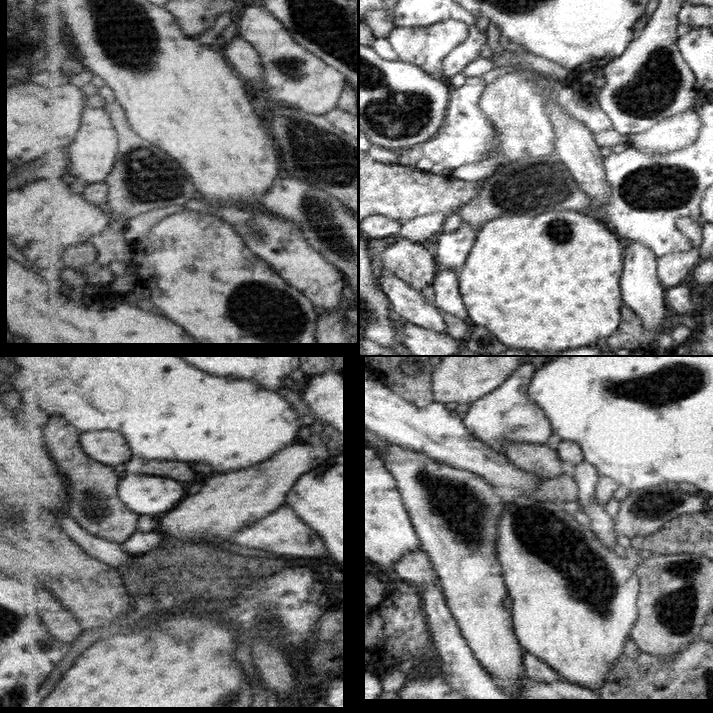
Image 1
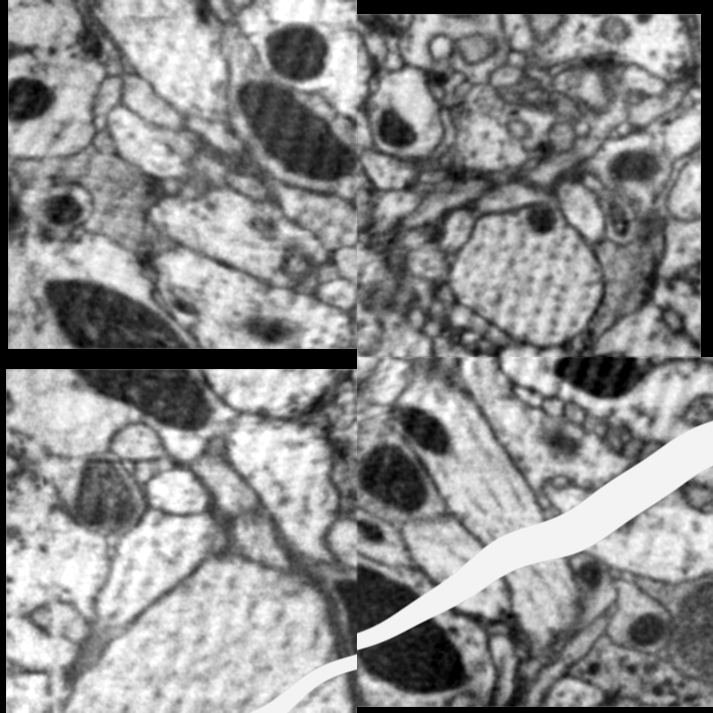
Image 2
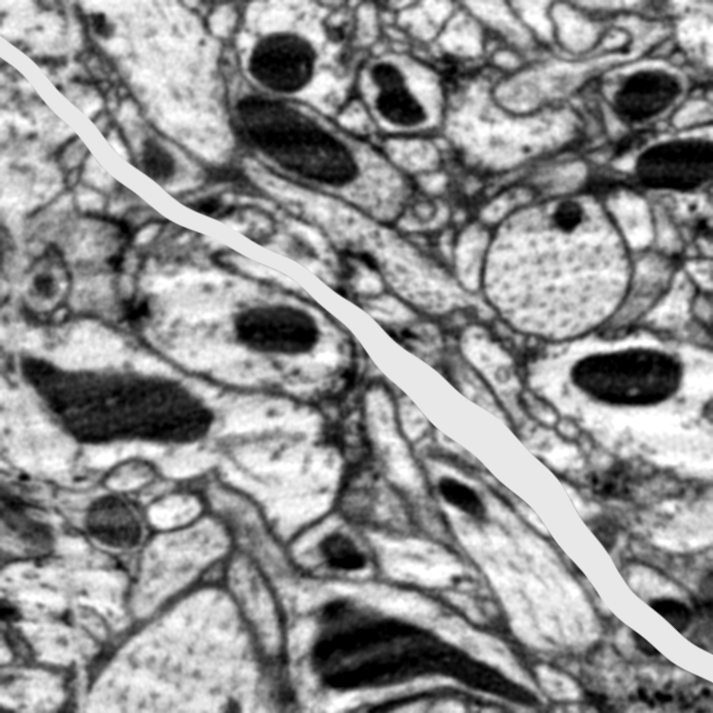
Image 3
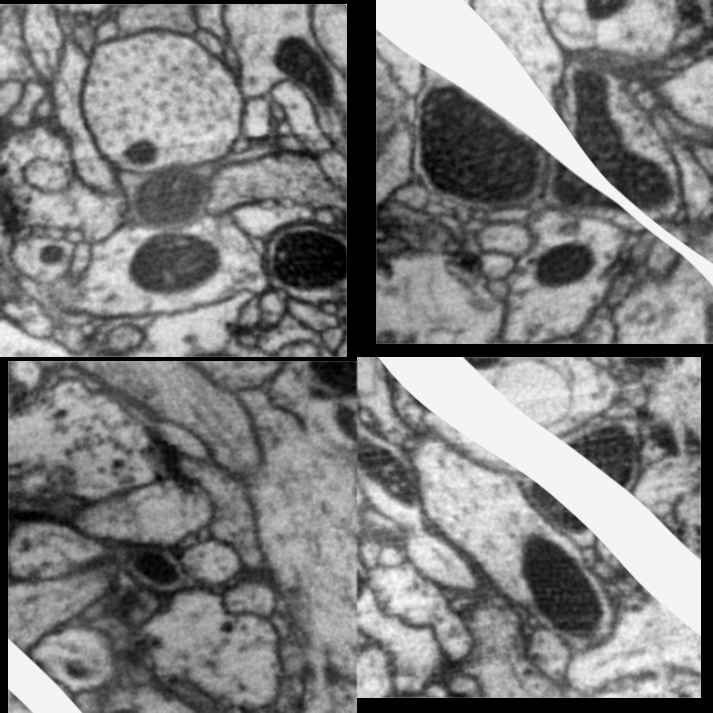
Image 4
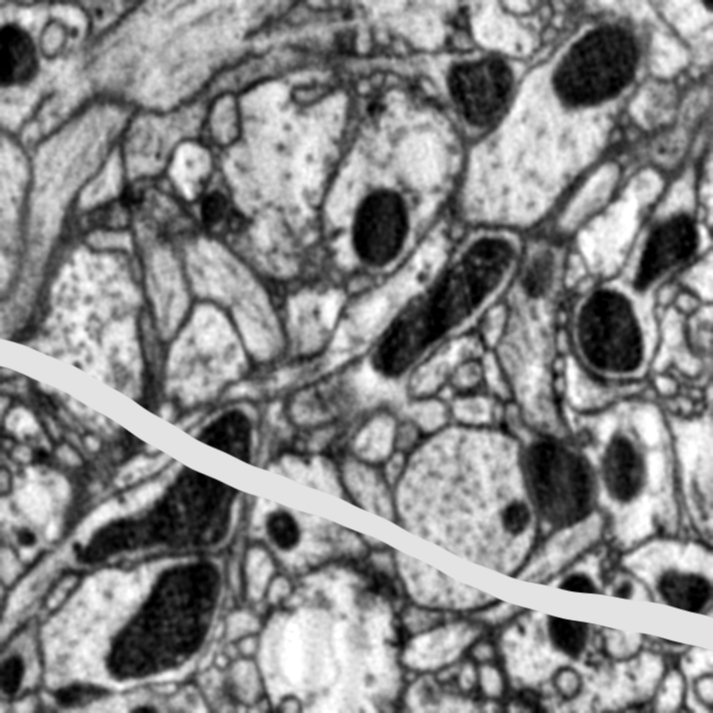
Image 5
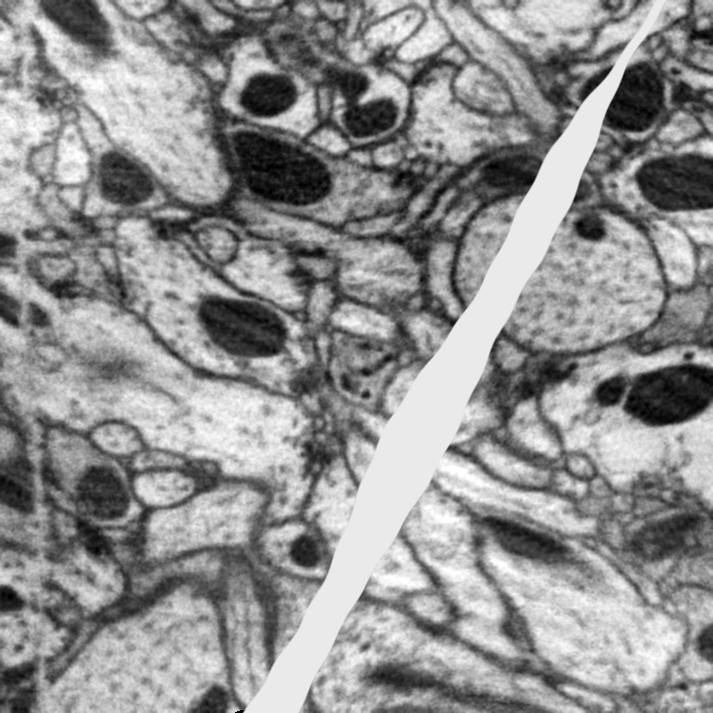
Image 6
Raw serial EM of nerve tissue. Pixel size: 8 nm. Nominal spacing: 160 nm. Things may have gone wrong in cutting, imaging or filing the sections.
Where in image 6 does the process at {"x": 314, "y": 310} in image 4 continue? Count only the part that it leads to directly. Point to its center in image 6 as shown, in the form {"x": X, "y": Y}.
{"x": 387, "y": 36}

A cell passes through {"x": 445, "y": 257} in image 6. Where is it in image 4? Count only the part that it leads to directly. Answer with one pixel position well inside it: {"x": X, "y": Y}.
{"x": 271, "y": 34}

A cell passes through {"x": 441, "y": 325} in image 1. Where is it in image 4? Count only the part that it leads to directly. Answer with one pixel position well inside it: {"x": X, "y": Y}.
{"x": 298, "y": 111}

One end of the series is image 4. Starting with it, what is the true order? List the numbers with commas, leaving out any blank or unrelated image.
4, 5, 1, 6, 3, 2

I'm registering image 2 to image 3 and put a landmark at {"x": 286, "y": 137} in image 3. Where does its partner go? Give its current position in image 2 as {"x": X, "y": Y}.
{"x": 293, "y": 133}

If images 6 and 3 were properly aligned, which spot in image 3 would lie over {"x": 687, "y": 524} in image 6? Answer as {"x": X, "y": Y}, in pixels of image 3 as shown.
{"x": 655, "y": 504}

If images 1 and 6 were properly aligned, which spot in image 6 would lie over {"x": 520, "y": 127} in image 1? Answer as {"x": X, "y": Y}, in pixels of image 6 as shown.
{"x": 490, "y": 113}

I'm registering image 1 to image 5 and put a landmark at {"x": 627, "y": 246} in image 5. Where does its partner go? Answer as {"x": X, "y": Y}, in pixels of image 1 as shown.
{"x": 318, "y": 65}

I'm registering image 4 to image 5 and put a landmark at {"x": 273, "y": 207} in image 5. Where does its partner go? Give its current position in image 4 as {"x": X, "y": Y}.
{"x": 155, "y": 630}

